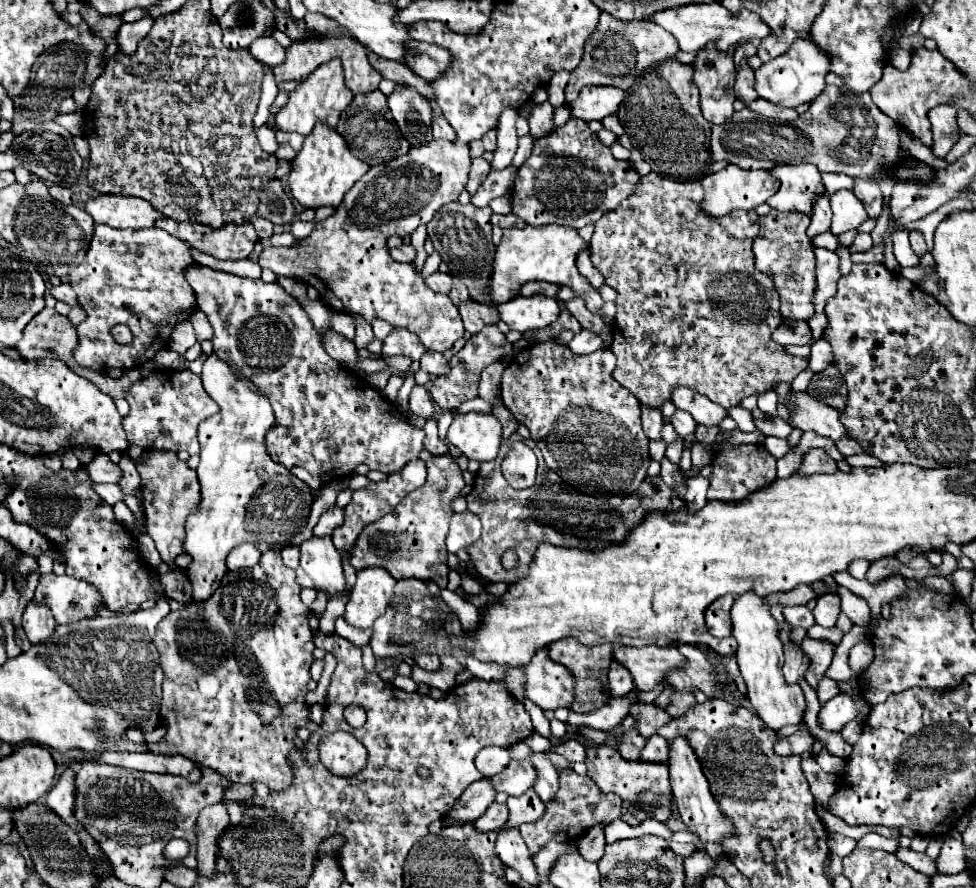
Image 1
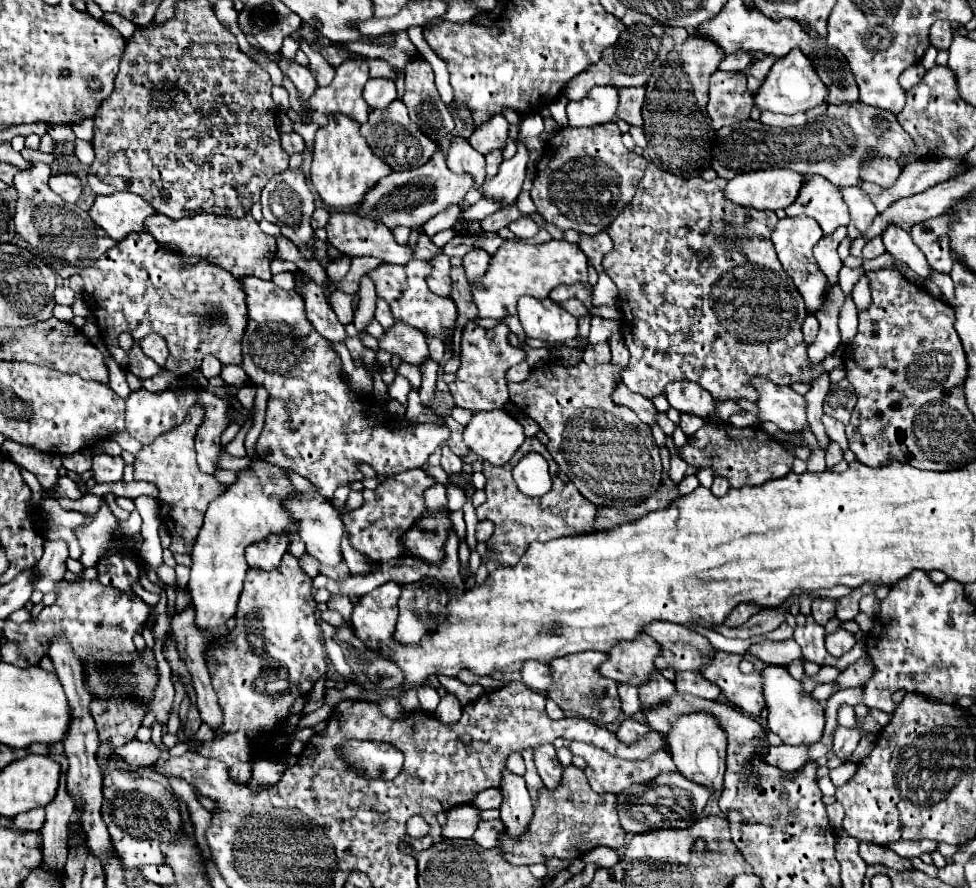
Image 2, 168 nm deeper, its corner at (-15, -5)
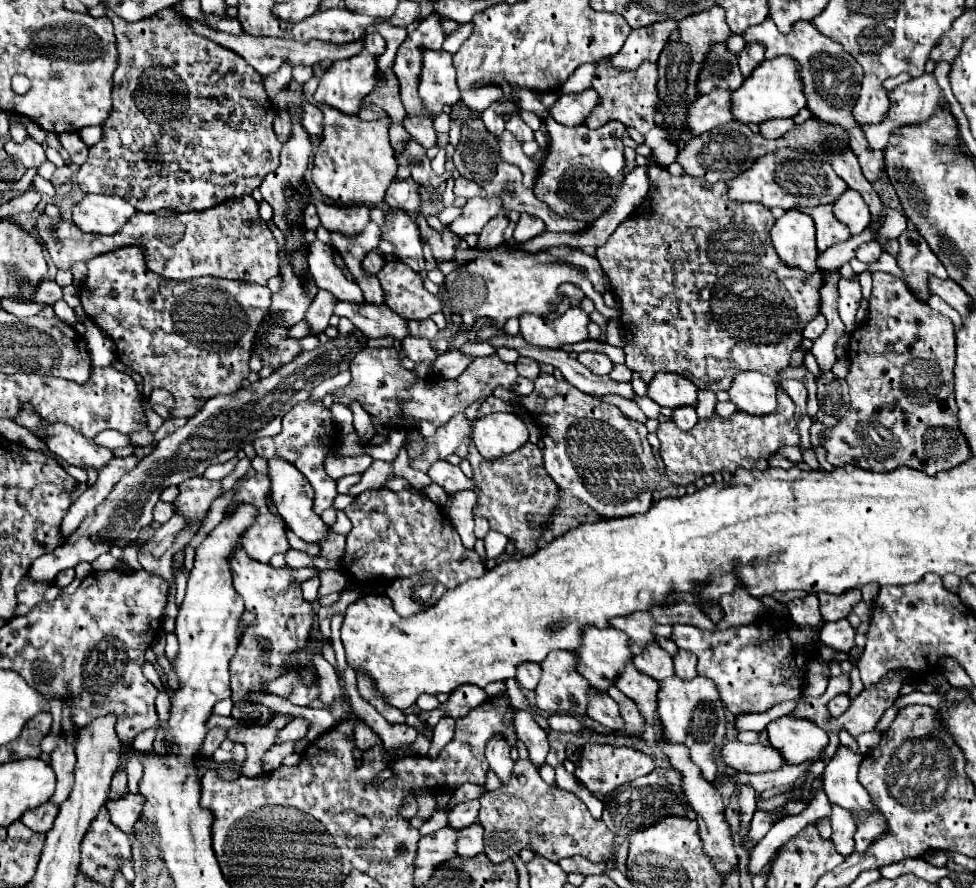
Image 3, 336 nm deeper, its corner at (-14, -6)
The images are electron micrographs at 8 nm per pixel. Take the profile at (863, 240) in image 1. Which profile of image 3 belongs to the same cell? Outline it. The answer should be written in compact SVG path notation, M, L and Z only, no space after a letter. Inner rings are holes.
M870 240L870 242L864 242L864 244L858 248L856 258L858 258L860 262L864 262L864 264L870 264L870 262L876 262L876 260L880 258L880 254L882 254L880 244L878 244L876 240Z

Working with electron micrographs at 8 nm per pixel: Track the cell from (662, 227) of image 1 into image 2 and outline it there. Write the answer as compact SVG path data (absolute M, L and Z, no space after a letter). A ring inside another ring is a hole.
M649 163L645 177L639 181L637 193L631 199L631 203L623 209L623 213L617 215L617 219L611 223L611 227L607 229L609 237L613 239L613 251L605 255L603 259L603 267L607 271L607 275L615 281L617 289L619 289L619 297L617 297L617 307L621 309L623 317L621 317L621 329L623 329L623 341L631 353L631 359L627 363L627 369L621 373L621 381L633 391L639 393L647 399L653 399L661 393L665 393L665 387L673 381L693 381L697 385L701 385L705 391L709 391L717 401L739 401L739 399L747 399L747 401L757 401L759 393L755 389L755 385L751 383L753 377L767 377L769 381L773 381L775 385L791 385L795 381L799 383L813 383L815 379L819 379L821 375L829 373L831 369L835 369L841 359L837 355L829 355L827 359L823 359L821 363L811 363L807 359L807 347L803 343L803 335L801 335L801 325L803 319L807 317L807 309L803 307L803 299L797 291L797 287L791 283L791 277L783 271L773 243L771 243L771 233L777 225L777 215L773 211L755 211L755 209L745 209L745 207L735 207L735 203L727 201L723 197L723 187L727 185L725 179L715 179L715 181L705 181L701 177L693 177L693 179L683 179L677 175L671 175L663 169L659 169L657 165Z

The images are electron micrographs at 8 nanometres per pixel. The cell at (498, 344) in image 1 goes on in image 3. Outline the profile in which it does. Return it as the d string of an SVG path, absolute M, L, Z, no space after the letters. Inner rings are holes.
M366 348L350 362L352 382L346 388L334 390L334 402L350 406L352 400L358 400L360 406L370 414L378 416L382 424L394 426L405 431L416 429L421 421L430 422L436 428L446 424L458 412L464 412L472 402L486 400L492 396L496 386L504 386L514 394L530 394L534 390L534 382L518 376L514 364L506 364L498 358L498 354L488 358L474 358L474 362L454 380L444 378L414 378L414 370L406 370L398 354L392 348Z

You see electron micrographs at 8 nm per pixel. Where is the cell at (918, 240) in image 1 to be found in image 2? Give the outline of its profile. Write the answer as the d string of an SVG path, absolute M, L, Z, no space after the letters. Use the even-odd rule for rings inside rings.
M943 213L941 217L927 219L925 223L917 223L911 227L911 237L915 245L923 251L927 263L945 274L951 272L953 257L949 249L949 229L955 221L955 215Z

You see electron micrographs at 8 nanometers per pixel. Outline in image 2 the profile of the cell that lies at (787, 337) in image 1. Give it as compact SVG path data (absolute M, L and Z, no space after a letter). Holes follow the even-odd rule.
M807 315L805 323L803 323L803 341L805 341L805 343L815 341L815 337L817 337L817 329L819 329L817 319L815 319L813 315Z

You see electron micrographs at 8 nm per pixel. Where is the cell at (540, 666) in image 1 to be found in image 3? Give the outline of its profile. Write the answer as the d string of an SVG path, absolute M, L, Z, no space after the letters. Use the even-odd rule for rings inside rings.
M522 662L518 666L518 674L516 674L516 682L526 688L526 690L534 690L536 684L540 680L540 664L534 662Z

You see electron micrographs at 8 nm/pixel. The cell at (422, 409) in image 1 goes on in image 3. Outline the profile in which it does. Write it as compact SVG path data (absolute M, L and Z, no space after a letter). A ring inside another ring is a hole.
M408 334L406 340L402 342L402 350L408 354L410 360L414 362L420 362L420 360L426 360L426 362L434 362L436 360L436 354L432 350L432 344L426 340L426 338L418 338L418 336L412 336Z

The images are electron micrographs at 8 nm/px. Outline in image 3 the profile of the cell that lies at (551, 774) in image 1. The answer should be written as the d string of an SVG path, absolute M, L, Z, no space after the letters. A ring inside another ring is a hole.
M516 710L514 714L514 726L518 738L526 744L530 752L530 760L536 764L536 768L544 766L546 754L548 754L548 736L546 732L536 724L530 712L526 710Z

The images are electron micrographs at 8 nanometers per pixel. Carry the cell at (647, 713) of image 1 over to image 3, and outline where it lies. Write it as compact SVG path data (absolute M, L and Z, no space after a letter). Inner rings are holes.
M658 642L648 644L646 652L642 652L640 656L634 656L632 662L640 672L652 676L654 680L662 680L662 678L674 674L672 656L664 648L660 648Z

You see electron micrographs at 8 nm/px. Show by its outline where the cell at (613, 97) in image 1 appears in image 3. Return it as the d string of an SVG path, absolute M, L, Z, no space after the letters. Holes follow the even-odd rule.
M592 88L584 92L572 92L572 94L560 94L556 104L550 108L550 116L566 126L578 126L586 118L586 112L598 104L598 96Z

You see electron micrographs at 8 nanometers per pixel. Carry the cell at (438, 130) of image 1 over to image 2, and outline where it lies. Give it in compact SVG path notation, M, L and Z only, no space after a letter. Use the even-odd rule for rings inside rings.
M461 135L453 137L447 149L447 165L451 171L469 171L475 175L475 187L479 189L485 179L485 157L475 151L469 141Z

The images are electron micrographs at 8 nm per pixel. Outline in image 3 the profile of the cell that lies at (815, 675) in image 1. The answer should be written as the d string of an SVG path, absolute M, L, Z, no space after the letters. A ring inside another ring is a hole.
M836 620L826 622L820 630L820 640L840 652L850 652L854 646L854 628L848 620Z

